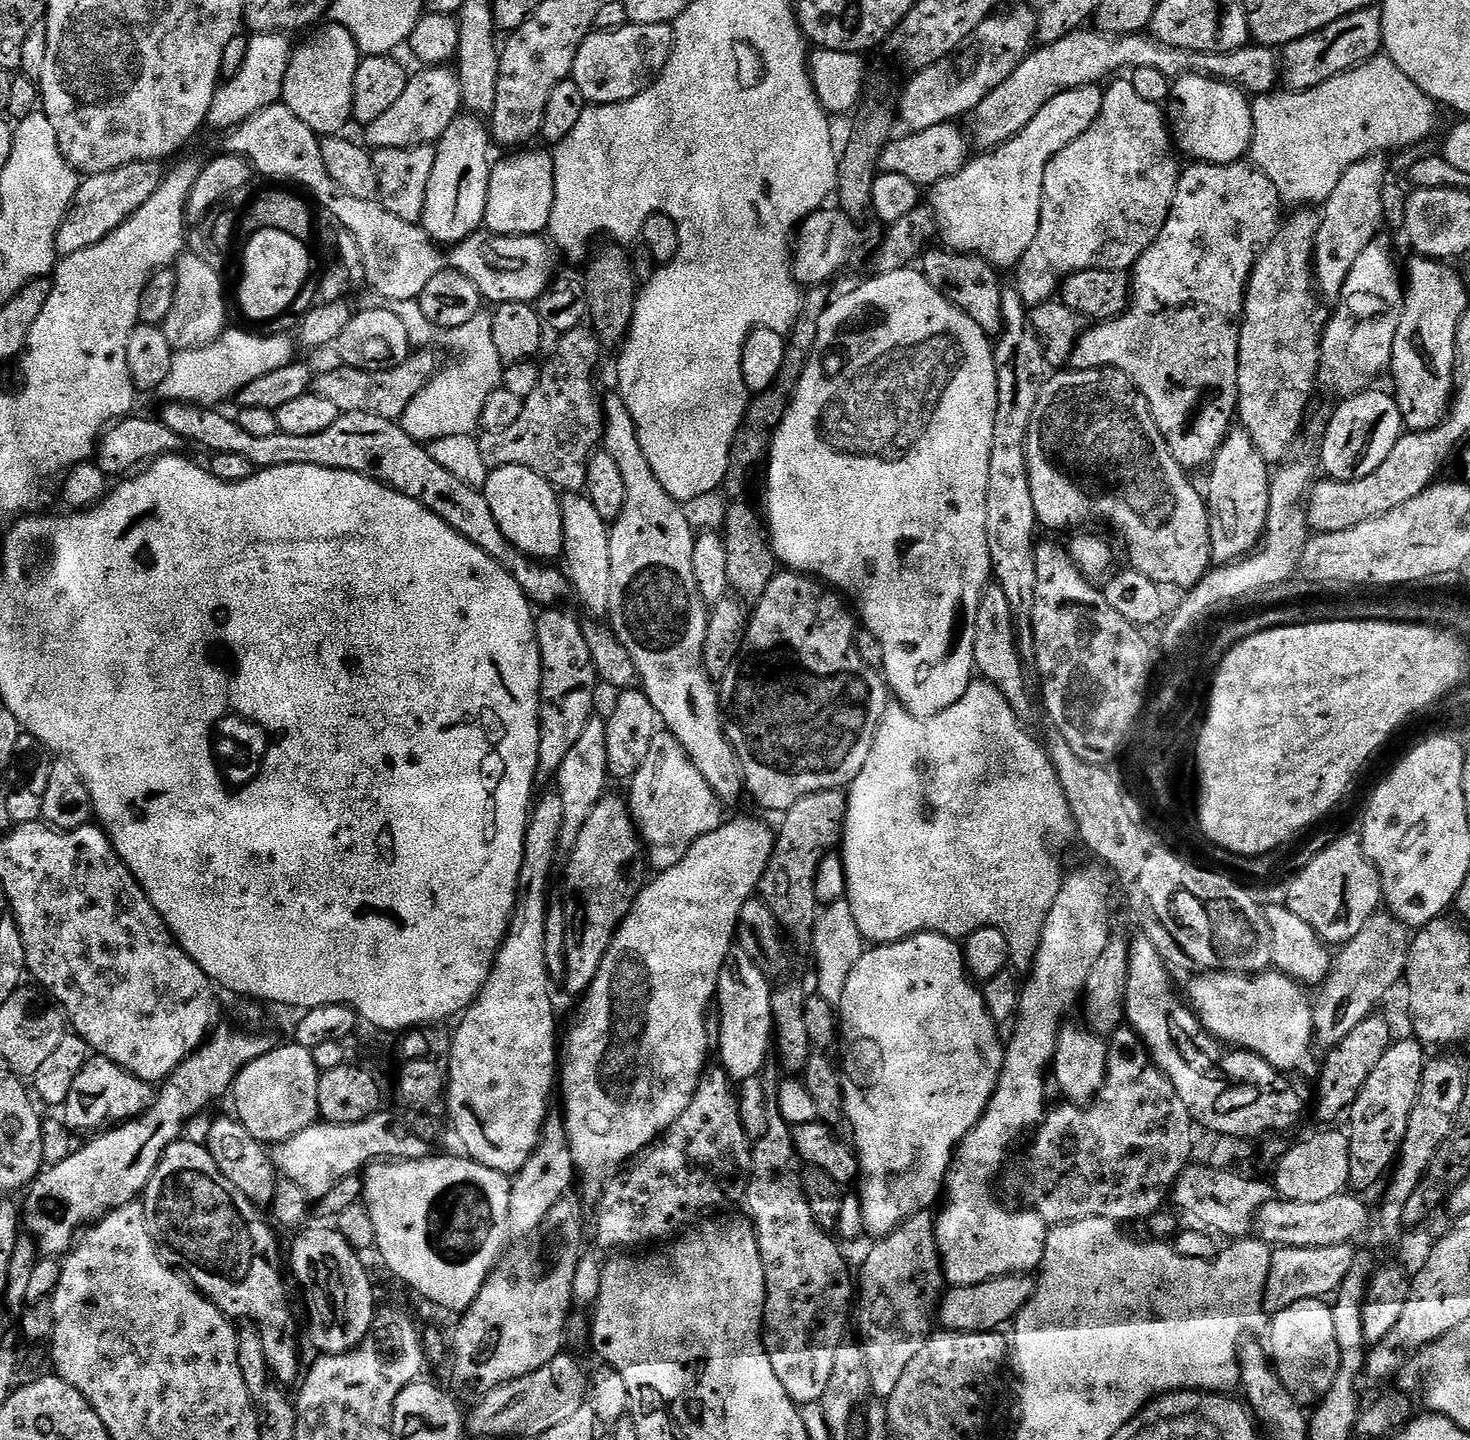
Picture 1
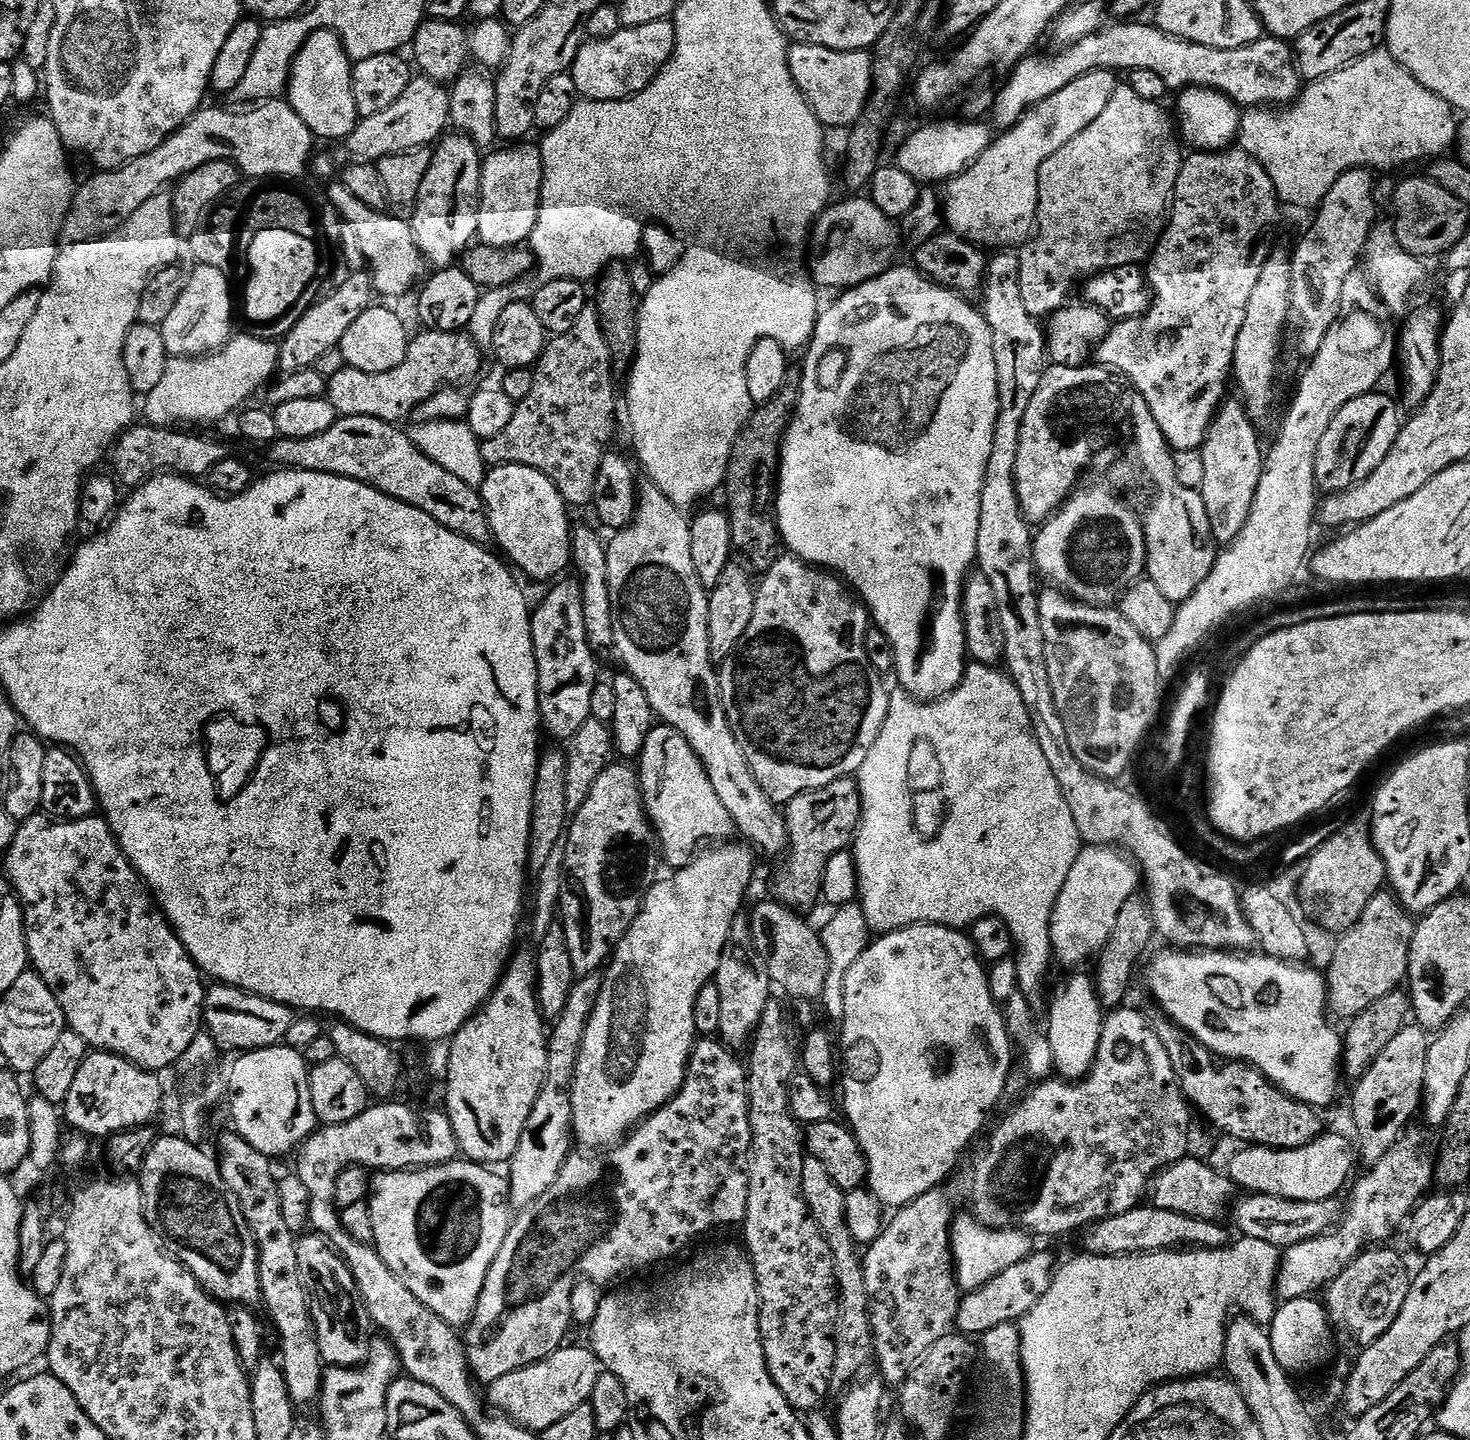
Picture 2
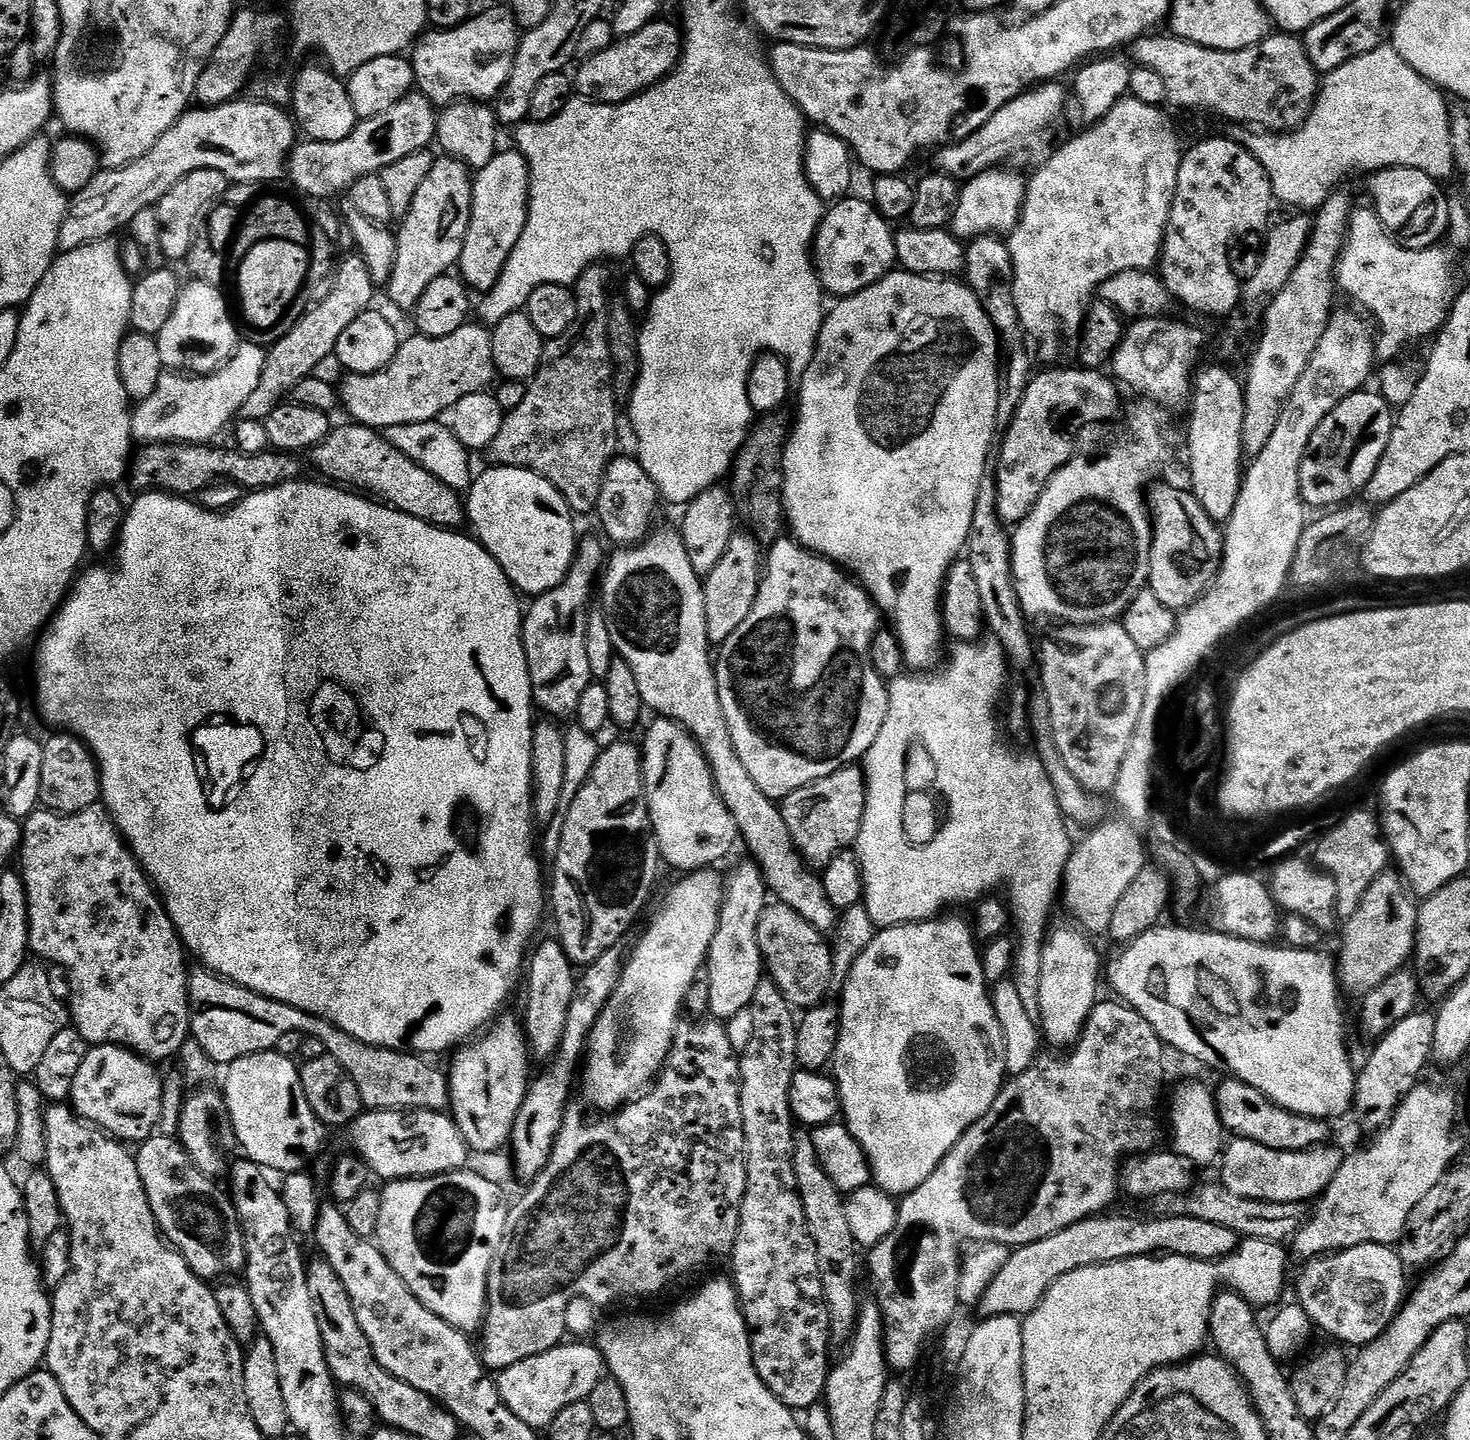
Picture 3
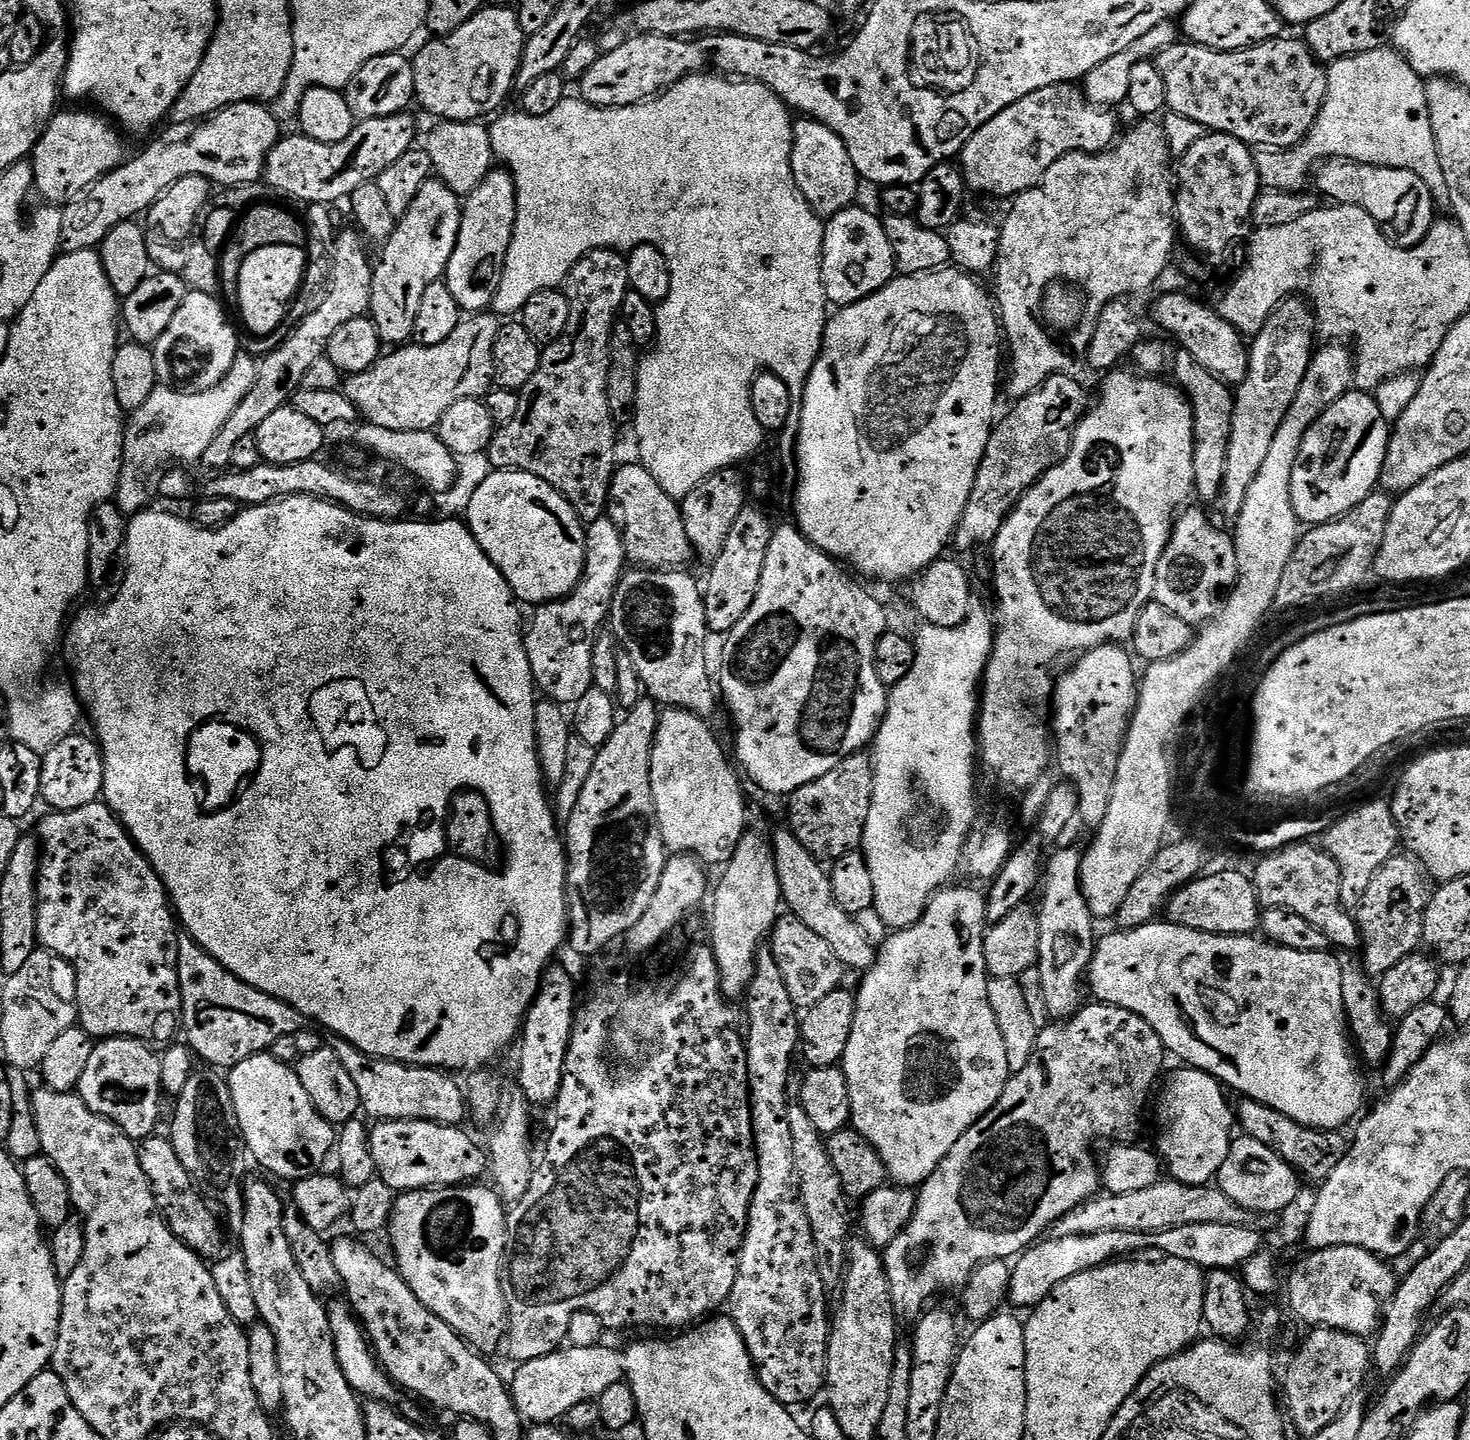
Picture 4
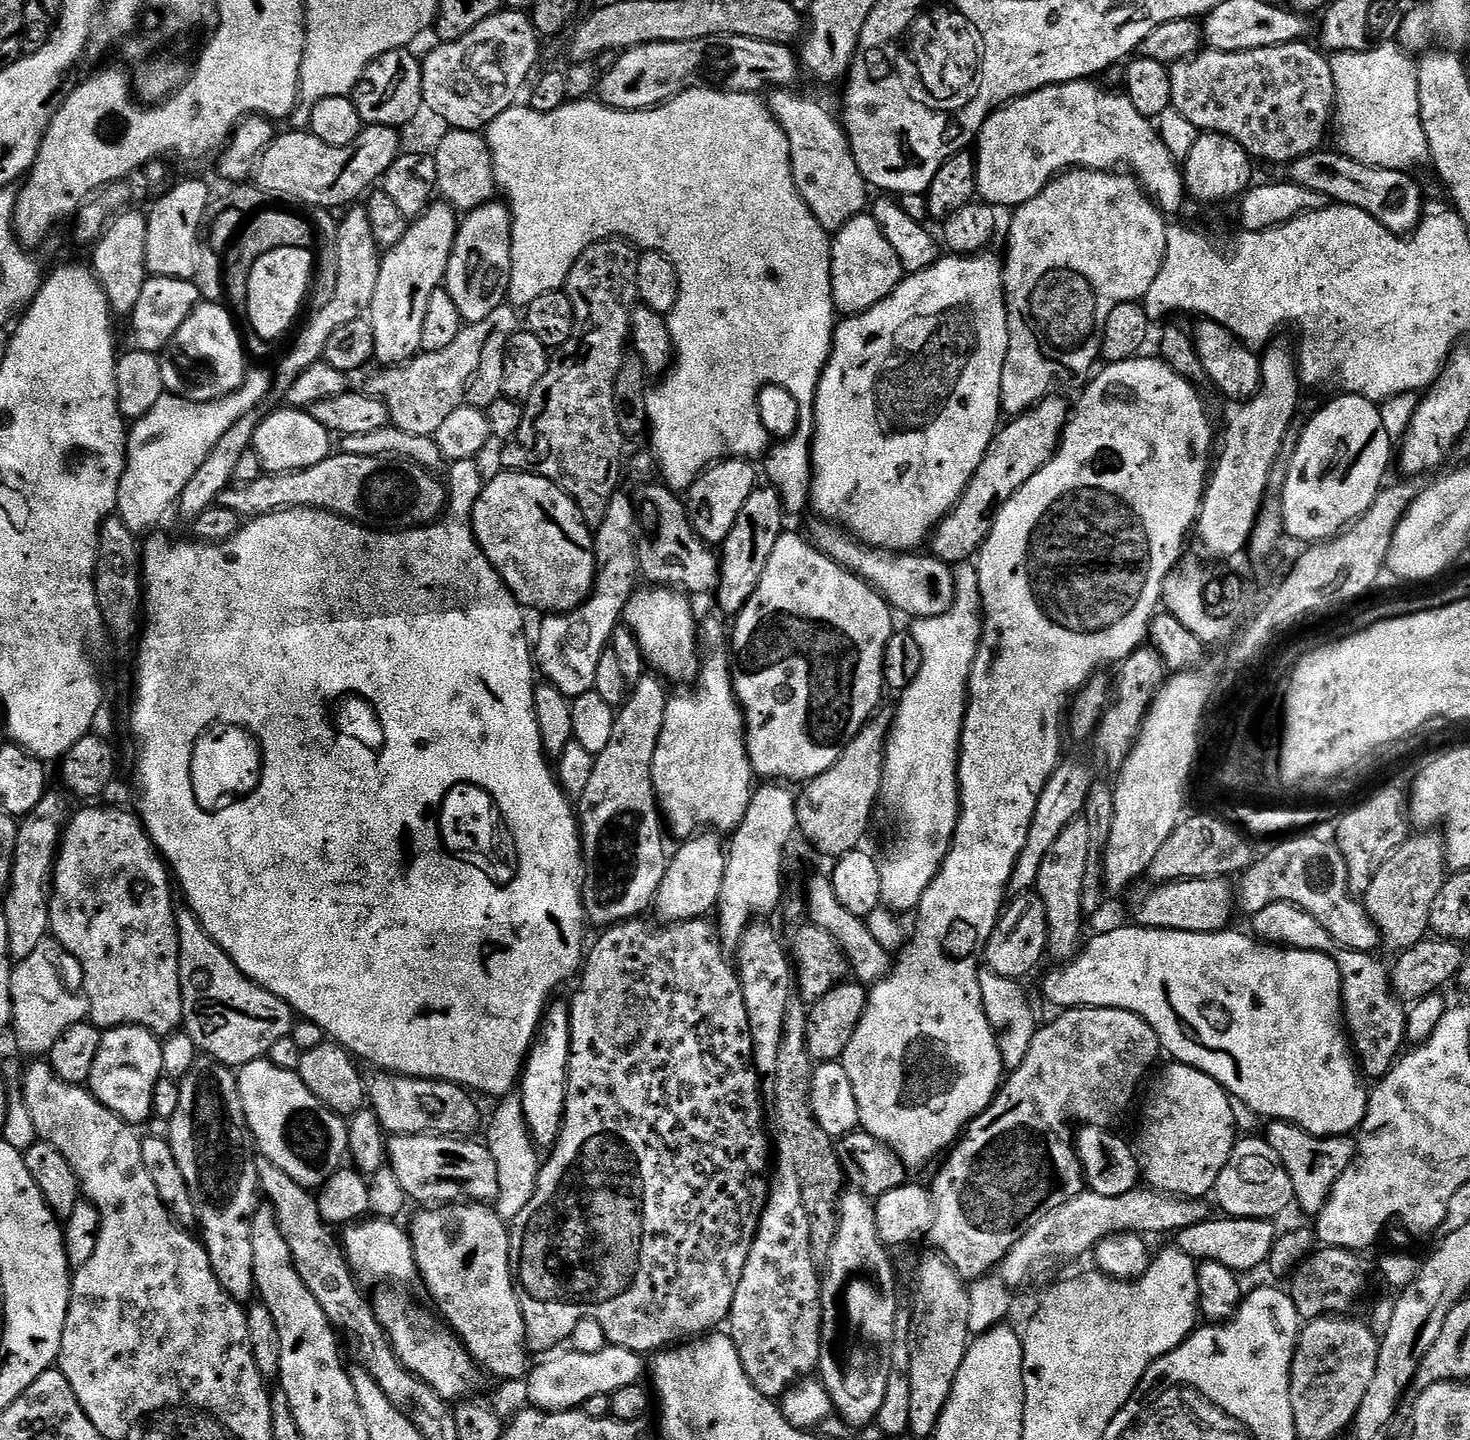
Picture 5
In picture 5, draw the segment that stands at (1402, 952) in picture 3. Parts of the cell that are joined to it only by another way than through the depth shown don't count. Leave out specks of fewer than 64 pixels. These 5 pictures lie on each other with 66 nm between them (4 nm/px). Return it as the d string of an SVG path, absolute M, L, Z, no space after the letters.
M1440 834L1409 835L1404 844L1395 848L1386 858L1386 862L1382 862L1382 866L1374 874L1370 886L1362 893L1362 903L1368 912L1368 917L1380 931L1380 939L1385 949L1388 947L1403 950L1414 946L1419 940L1425 939L1429 935L1430 910L1434 906L1434 898L1438 898L1438 890L1442 890L1445 879L1444 838Z

